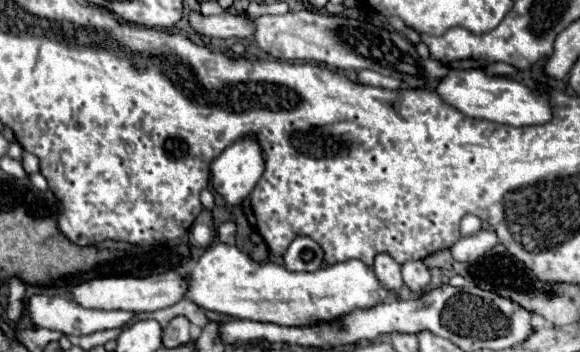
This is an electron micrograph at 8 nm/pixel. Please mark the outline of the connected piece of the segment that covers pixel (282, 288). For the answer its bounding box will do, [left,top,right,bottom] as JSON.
[185,244,393,326]

